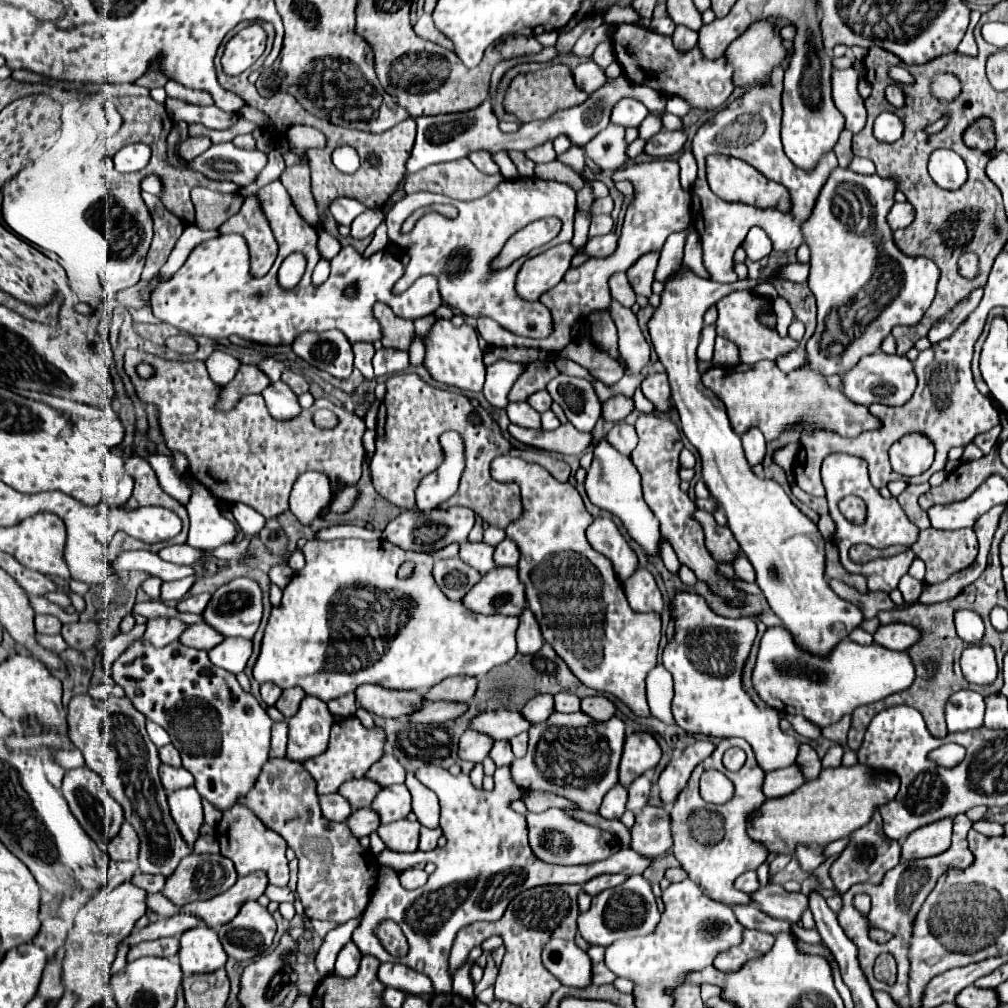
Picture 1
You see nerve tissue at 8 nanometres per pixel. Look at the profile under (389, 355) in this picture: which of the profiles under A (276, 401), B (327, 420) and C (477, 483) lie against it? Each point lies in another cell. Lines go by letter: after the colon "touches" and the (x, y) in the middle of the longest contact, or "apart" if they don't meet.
A: apart
B: apart
C: touches (398, 372)

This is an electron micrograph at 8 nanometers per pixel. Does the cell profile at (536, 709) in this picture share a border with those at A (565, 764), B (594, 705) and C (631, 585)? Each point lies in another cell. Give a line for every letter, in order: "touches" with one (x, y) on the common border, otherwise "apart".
A: touches (544, 720)
B: apart
C: apart

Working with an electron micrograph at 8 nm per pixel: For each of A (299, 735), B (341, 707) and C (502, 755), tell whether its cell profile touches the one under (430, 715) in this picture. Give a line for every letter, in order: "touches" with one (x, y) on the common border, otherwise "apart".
A: apart
B: apart
C: apart

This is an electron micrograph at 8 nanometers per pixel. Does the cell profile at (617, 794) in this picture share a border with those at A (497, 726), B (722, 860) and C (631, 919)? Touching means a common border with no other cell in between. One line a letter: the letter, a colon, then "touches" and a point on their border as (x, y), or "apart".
A: apart
B: apart
C: apart

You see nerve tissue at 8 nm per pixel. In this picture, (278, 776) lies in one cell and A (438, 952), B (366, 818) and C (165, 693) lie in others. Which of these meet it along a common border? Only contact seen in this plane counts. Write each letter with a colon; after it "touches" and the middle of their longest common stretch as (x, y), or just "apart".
A: touches (373, 891)
B: touches (351, 831)
C: touches (254, 781)

